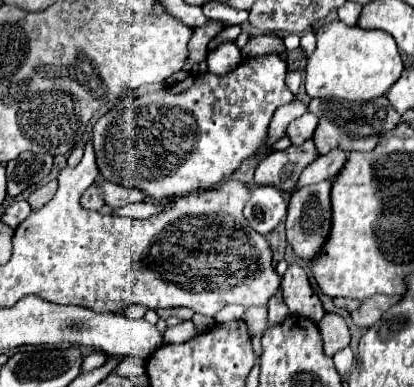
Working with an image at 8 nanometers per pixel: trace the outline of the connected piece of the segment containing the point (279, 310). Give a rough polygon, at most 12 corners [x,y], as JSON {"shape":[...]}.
{"shape":[[281,292],[267,306],[267,326],[275,326],[289,316]]}

